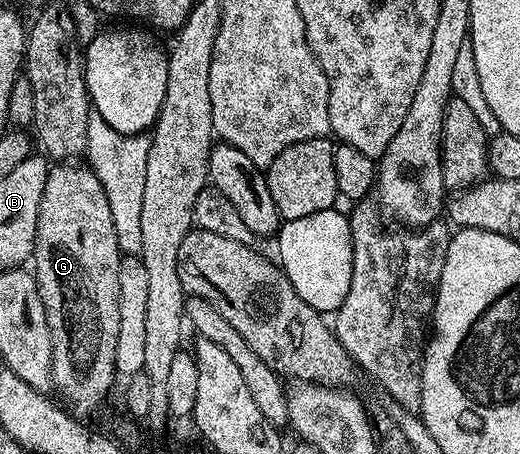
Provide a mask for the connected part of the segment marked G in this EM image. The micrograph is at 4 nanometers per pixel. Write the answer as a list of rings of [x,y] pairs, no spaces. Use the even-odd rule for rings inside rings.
[[[61,160],[50,165],[47,184],[43,188],[43,196],[39,200],[39,220],[37,221],[37,239],[31,259],[31,270],[37,280],[39,296],[43,300],[43,308],[47,312],[47,328],[51,328],[51,356],[53,357],[52,389],[58,390],[65,399],[64,405],[74,415],[93,414],[105,402],[109,389],[113,386],[113,378],[118,377],[115,364],[115,344],[119,337],[119,264],[122,260],[121,245],[115,232],[115,220],[111,220],[111,204],[107,200],[107,192],[103,184],[99,184],[99,176],[88,165],[77,160]]]

